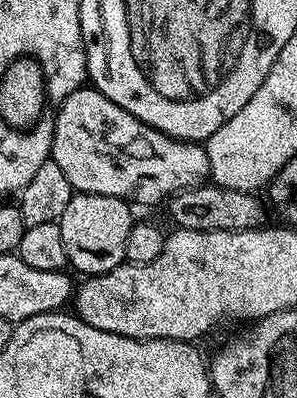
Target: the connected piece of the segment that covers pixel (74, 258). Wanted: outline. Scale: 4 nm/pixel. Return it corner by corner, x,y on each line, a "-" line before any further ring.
101,193
72,194
65,213
57,220
61,229
61,241
65,241
68,264
80,271
80,276
100,275
117,269
125,262
125,241
133,222
132,204
125,199
109,197

